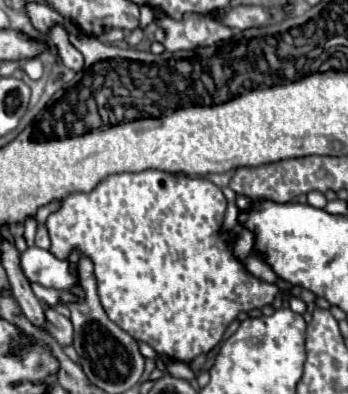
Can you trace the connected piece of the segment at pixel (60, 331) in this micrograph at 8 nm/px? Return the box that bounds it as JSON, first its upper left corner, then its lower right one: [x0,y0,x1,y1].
[45,308,73,346]

